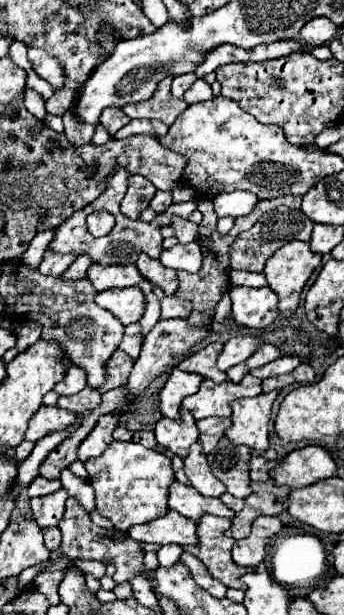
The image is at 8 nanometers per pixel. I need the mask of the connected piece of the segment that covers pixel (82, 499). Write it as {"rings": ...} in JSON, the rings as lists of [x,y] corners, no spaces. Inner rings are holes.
{"rings":[[[64,468],[60,474],[60,482],[68,490],[68,494],[74,496],[88,512],[94,510],[94,490],[88,480],[82,480],[82,478],[74,476],[68,468]]]}

